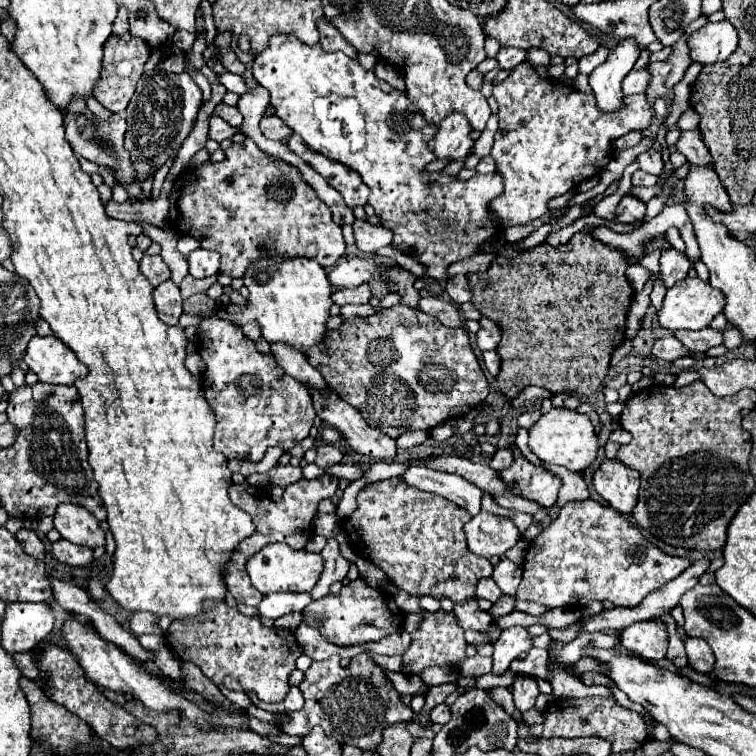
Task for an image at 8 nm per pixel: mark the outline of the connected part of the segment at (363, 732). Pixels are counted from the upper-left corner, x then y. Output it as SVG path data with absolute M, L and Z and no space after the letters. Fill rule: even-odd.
M361 652L349 662L343 662L339 656L313 662L299 688L305 696L305 706L299 712L291 712L289 718L279 724L279 728L287 734L305 736L313 726L321 726L325 734L337 740L341 746L359 746L367 736L381 736L377 728L371 730L371 726L375 726L371 720L379 720L383 726L413 720L411 706L401 702L401 694L393 688L385 670L373 660L369 652ZM383 692L387 692L387 698Z

